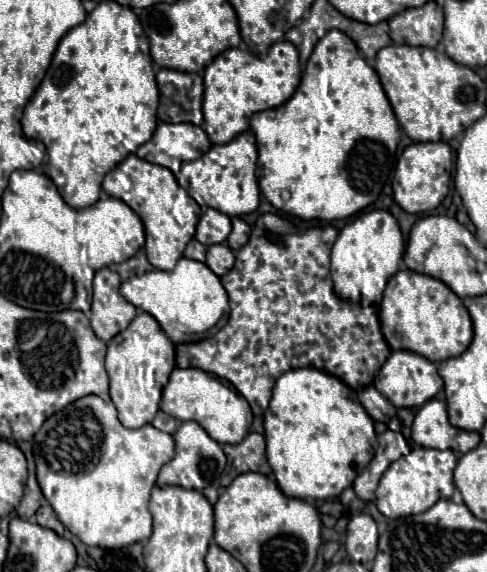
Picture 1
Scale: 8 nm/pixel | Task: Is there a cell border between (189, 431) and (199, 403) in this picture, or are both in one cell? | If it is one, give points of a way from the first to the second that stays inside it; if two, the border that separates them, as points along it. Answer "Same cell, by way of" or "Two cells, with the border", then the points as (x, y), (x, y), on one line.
Two cells, with the border (180, 422), (196, 421), (205, 429), (209, 437), (212, 437), (222, 446)

